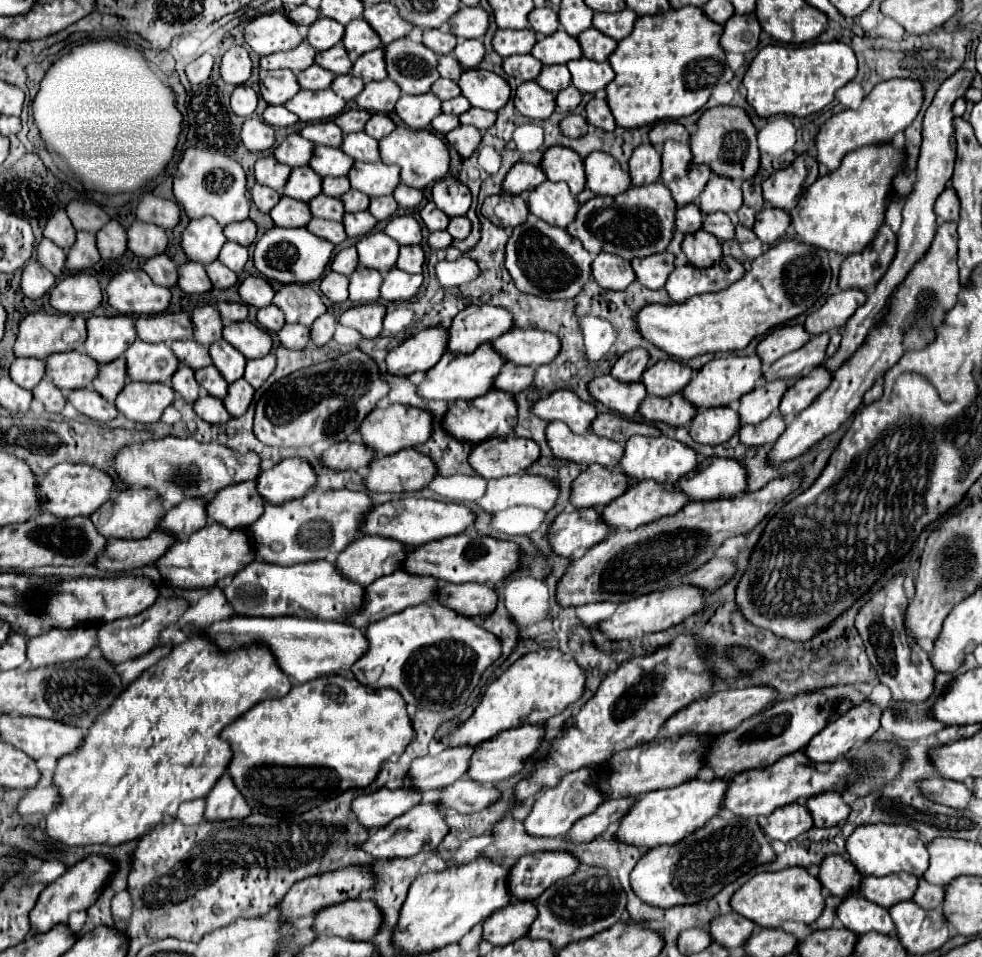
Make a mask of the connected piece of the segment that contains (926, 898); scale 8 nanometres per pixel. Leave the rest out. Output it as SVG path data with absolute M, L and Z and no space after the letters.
M919 878L919 886L915 890L915 898L911 898L915 904L927 910L935 910L943 906L943 888L929 884L925 878Z

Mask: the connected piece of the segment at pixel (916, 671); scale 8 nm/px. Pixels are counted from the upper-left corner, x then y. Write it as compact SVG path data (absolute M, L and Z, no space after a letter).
M903 574L887 580L887 584L879 592L875 592L871 600L861 608L855 626L863 638L869 662L877 670L879 682L889 686L893 700L923 702L933 692L933 680L937 670L931 666L927 652L917 644L915 638L907 634L905 628L907 598L903 592L903 580L905 580Z

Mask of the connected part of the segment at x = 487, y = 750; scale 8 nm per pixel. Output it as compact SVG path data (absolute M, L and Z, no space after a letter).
M519 726L519 728L511 728L505 730L503 734L497 734L495 738L481 742L475 746L475 754L471 756L471 766L467 768L467 776L473 782L481 782L483 786L493 786L503 778L509 778L517 772L521 772L523 762L527 756L531 756L537 748L539 748L539 740L543 736L543 726Z

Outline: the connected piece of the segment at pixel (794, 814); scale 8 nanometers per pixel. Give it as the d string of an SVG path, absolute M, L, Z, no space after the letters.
M787 804L783 808L777 808L771 816L759 816L757 822L759 826L763 826L763 832L771 840L781 842L789 842L813 826L809 810L801 804Z

